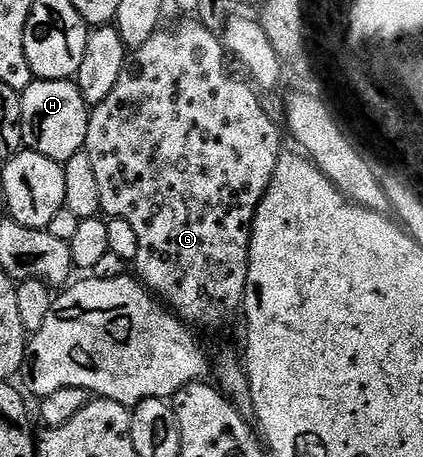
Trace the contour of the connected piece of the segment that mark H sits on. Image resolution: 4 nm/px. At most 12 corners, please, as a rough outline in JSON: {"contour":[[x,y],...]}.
{"contour":[[75,80],[22,90],[31,152],[61,163],[82,152],[90,106]]}

